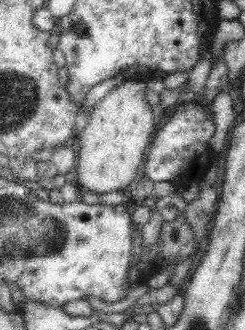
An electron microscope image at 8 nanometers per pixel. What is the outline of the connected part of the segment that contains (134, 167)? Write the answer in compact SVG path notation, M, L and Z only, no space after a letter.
M135 78L123 81L94 105L86 127L76 134L81 147L77 158L77 187L97 194L125 190L139 177L148 152L155 118L146 100L149 83Z

